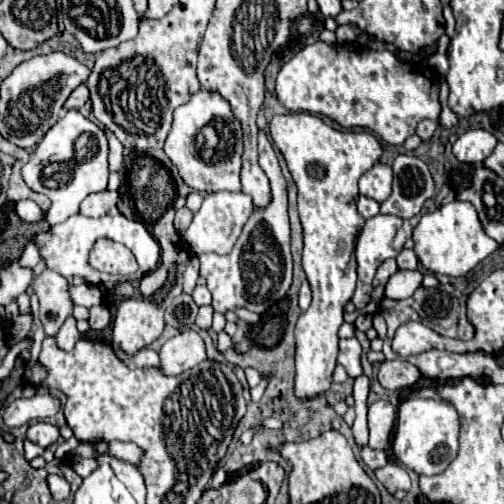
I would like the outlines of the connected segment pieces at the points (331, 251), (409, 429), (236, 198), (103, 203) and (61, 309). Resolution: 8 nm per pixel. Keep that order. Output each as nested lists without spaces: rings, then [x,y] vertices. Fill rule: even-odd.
[[[307,112],[275,116],[271,120],[271,138],[281,150],[299,194],[297,204],[305,242],[303,270],[313,300],[299,316],[295,328],[295,396],[311,398],[331,386],[331,374],[337,364],[337,330],[343,324],[343,306],[351,300],[357,282],[355,240],[365,224],[357,212],[357,182],[379,160],[381,146],[377,138],[365,130],[341,132]]]
[[[409,396],[399,404],[395,436],[391,450],[395,458],[413,470],[415,474],[441,474],[457,456],[457,436],[459,436],[459,416],[457,410],[441,400]]]
[[[215,192],[207,194],[199,212],[193,216],[191,226],[183,234],[183,241],[191,254],[199,256],[205,252],[215,252],[215,254],[229,254],[233,250],[245,222],[249,220],[249,214],[253,212],[253,202],[247,194],[243,192]]]
[[[101,192],[101,194],[89,194],[83,202],[81,202],[81,214],[83,216],[93,216],[99,218],[103,214],[109,212],[109,208],[113,204],[117,204],[119,194],[117,192]]]
[[[45,270],[41,276],[35,276],[33,288],[39,296],[39,320],[45,336],[55,336],[73,310],[67,296],[67,280],[61,280],[53,270]]]

